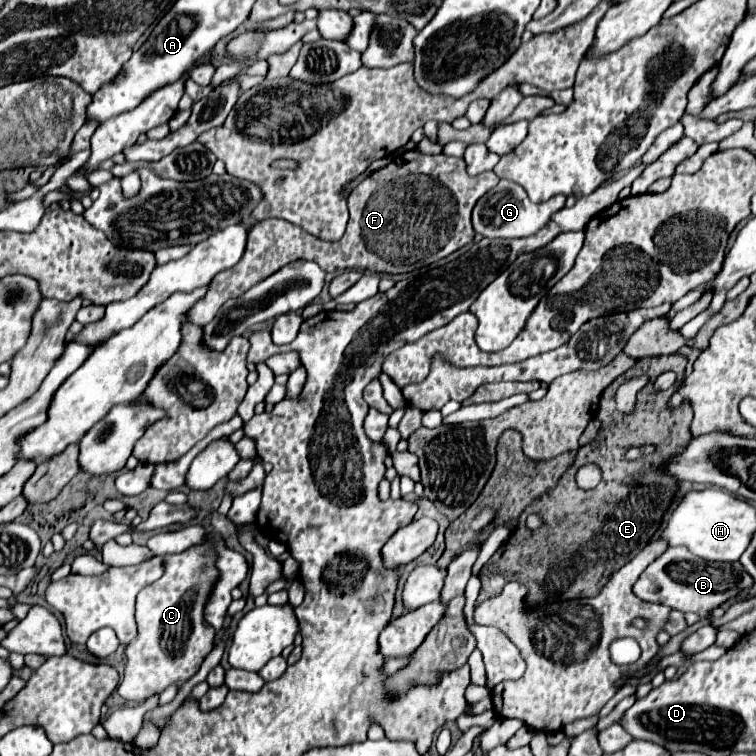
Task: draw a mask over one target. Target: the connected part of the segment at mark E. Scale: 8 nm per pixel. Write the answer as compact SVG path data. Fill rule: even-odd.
M679 354L671 356L655 356L655 358L639 358L637 364L621 374L611 386L607 386L601 396L597 418L601 420L601 430L591 444L579 448L573 466L561 476L557 488L543 494L521 514L517 530L511 538L499 548L491 560L481 570L481 592L477 604L485 598L497 596L499 590L509 582L517 580L527 588L525 602L529 608L535 608L543 602L559 602L559 600L575 600L575 598L591 598L597 596L605 582L619 570L623 564L633 560L637 552L651 540L661 522L663 510L669 506L677 484L671 478L663 478L657 474L657 464L667 460L667 456L675 454L685 442L691 438L691 420L693 410L689 404L683 404L677 410L667 408L667 400L673 390L655 392L653 380L667 370L675 370L679 378L683 378L687 360ZM647 374L649 382L637 394L637 408L629 416L621 416L615 410L615 390L629 378ZM653 444L655 454L651 460L625 460L625 452L629 446L645 446ZM587 462L597 462L603 472L603 480L593 490L581 490L575 484L575 472L579 466ZM527 516L541 516L543 526L537 530L527 530Z

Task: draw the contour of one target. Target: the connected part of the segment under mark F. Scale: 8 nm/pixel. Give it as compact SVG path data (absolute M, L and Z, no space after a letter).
M417 150L403 152L385 168L369 174L349 194L349 224L339 242L323 242L303 228L281 220L267 218L249 230L245 254L237 266L217 274L207 294L187 312L189 322L197 326L209 324L217 310L229 300L241 296L247 288L265 280L293 260L313 260L325 272L361 268L369 272L401 274L433 264L455 250L469 244L475 236L471 226L471 210L477 200L497 186L495 172L469 176L465 160L445 154L425 156Z

